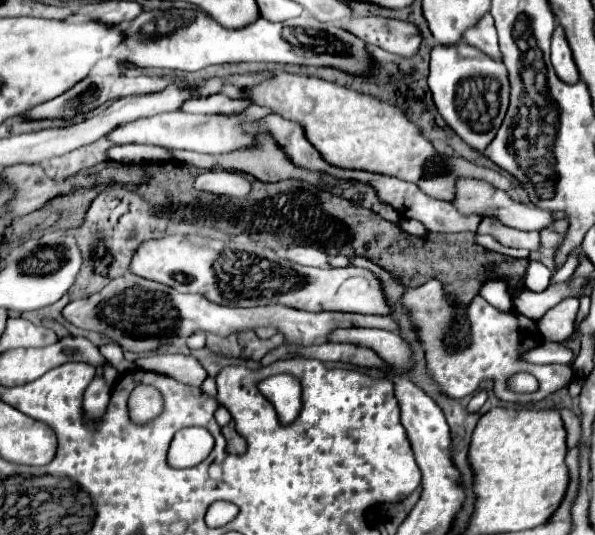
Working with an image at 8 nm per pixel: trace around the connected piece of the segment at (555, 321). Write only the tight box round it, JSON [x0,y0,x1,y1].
[536,298,579,342]

